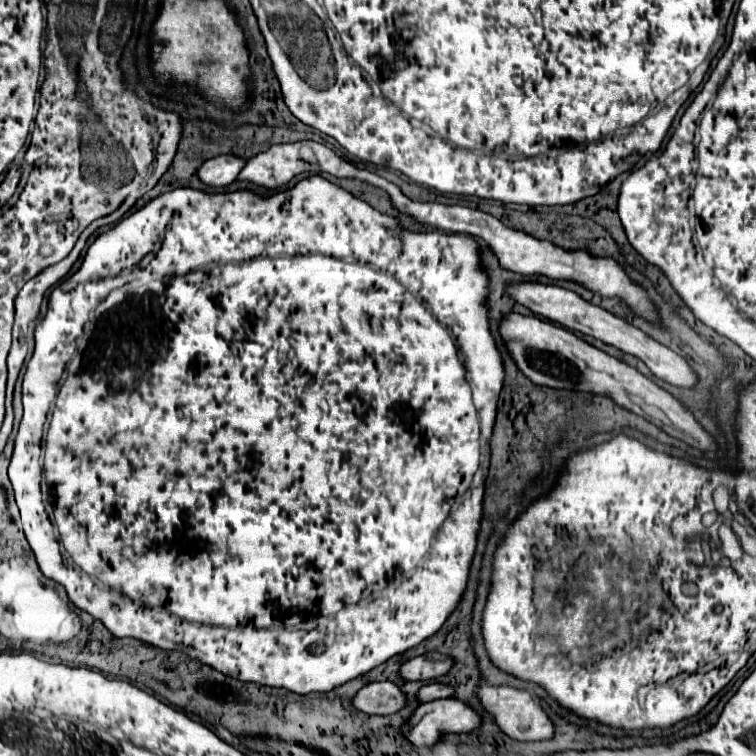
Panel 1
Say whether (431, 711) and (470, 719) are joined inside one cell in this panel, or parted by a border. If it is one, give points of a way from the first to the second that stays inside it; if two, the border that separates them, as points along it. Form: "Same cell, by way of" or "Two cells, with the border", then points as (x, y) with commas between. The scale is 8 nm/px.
Same cell, by way of (450, 720)

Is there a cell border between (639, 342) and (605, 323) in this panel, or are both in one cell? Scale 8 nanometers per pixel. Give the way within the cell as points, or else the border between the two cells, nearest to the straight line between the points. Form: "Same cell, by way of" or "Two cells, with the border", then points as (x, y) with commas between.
Same cell, by way of (621, 336)

